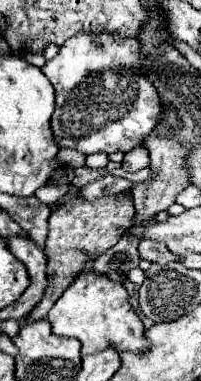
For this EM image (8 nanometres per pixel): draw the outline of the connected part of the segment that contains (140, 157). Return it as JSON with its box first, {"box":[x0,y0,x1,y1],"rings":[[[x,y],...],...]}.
{"box":[122,147,150,173],"rings":[[[136,147],[134,151],[126,153],[124,161],[122,161],[122,169],[128,173],[136,173],[148,165],[150,165],[150,157],[146,153],[146,147]]]}

